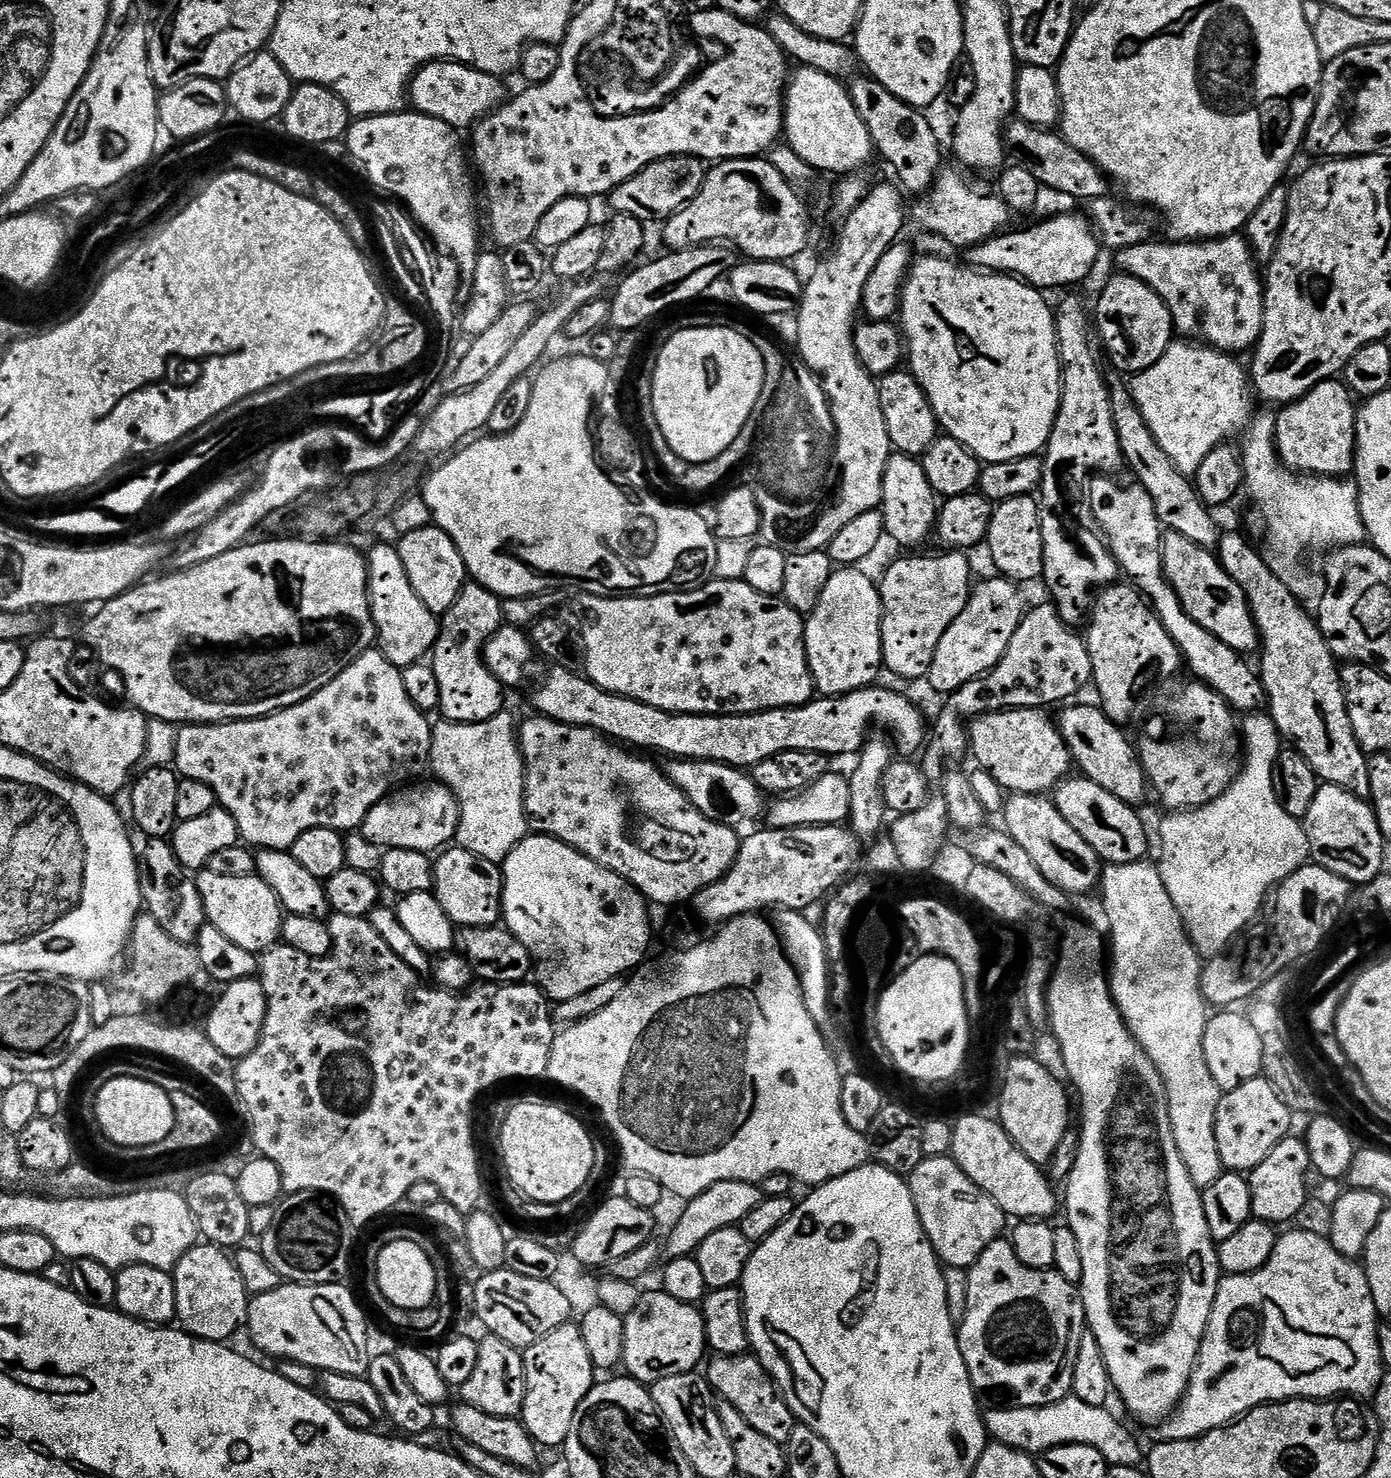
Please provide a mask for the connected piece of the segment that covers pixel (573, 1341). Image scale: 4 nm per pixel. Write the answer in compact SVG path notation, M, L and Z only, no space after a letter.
M579 1323L558 1326L558 1330L546 1334L546 1338L523 1349L522 1355L526 1374L526 1398L522 1413L524 1429L537 1445L559 1449L570 1434L570 1426L574 1426L574 1414L582 1398L586 1398L594 1383L590 1350L586 1350Z

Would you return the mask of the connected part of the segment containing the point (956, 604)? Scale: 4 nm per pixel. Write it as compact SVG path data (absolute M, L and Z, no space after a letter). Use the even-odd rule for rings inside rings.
M948 550L945 556L908 556L905 560L896 560L884 572L884 581L879 581L880 601L884 607L882 614L882 654L884 668L904 680L923 681L930 670L930 662L934 662L934 650L938 650L938 642L942 642L942 634L950 630L950 622L966 610L966 602L972 595L974 579L972 568L963 551Z

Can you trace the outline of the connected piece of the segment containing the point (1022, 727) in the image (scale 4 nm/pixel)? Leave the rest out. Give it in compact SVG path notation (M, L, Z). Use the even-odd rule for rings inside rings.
M1011 708L1009 712L986 712L971 721L968 730L971 755L976 755L976 760L980 763L977 765L991 774L994 782L1004 787L1005 793L1031 796L1048 794L1071 773L1068 771L1073 771L1072 755L1062 738L1059 723L1053 717L1051 720L1048 715L1042 708Z

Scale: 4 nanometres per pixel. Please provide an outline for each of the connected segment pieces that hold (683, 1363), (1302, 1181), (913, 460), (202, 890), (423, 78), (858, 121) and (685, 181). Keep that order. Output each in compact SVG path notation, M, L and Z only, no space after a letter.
M662 1290L645 1291L638 1306L624 1317L624 1358L622 1368L633 1380L645 1386L674 1374L695 1372L708 1348L703 1311L695 1304L678 1302Z
M1295 1134L1285 1136L1274 1150L1270 1150L1270 1154L1266 1154L1266 1162L1252 1169L1248 1176L1253 1217L1273 1226L1291 1225L1307 1209L1304 1207L1308 1204L1308 1172L1310 1176L1312 1171L1307 1143Z
M893 454L888 460L882 486L884 530L900 544L920 544L933 535L938 511L938 497L917 457Z
M204 870L194 881L202 898L202 906L205 907L207 923L213 924L235 946L255 954L263 954L281 939L286 913L278 894L270 890L261 876L257 874L246 878L230 878L226 874Z
M433 60L419 68L412 77L407 99L415 111L438 118L457 130L468 130L505 103L504 83L501 77L468 64L458 64L455 60Z
M797 67L791 73L784 98L784 130L787 147L798 154L800 160L808 163L809 169L820 172L833 172L836 178L843 178L849 174L861 171L860 167L874 156L874 145L870 130L855 110L849 89L839 79L830 74L822 74L822 70Z
M667 156L645 166L636 176L622 182L606 197L613 213L630 214L645 222L669 220L675 212L682 210L691 200L698 198L704 180L708 176L705 161L697 156Z

